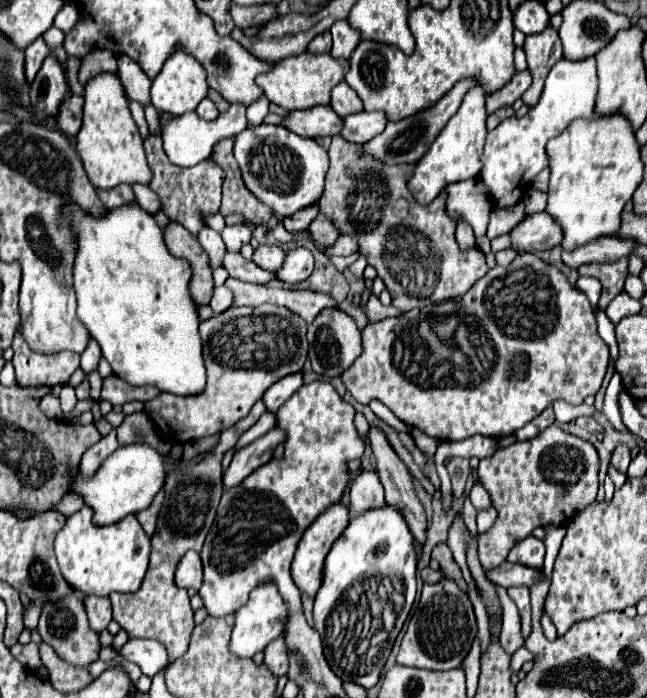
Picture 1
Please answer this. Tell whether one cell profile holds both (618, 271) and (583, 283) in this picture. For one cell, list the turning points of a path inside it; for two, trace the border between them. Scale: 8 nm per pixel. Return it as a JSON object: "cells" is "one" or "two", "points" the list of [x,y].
{"cells":"two","points":[[580,276],[595,278],[601,284],[601,294],[600,299],[597,303],[597,308]]}

